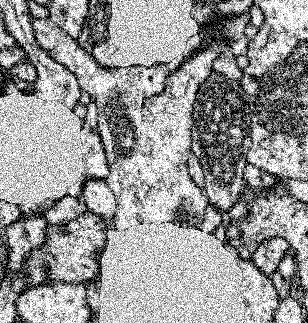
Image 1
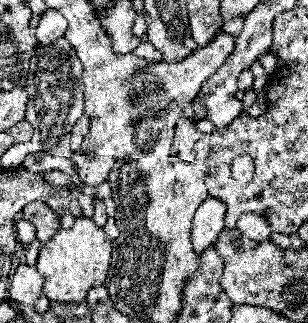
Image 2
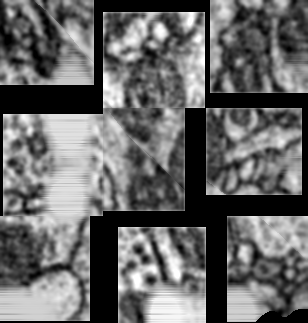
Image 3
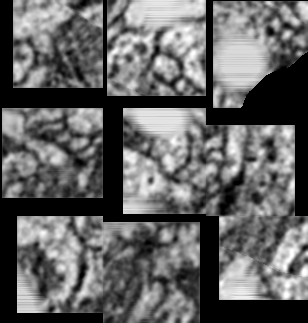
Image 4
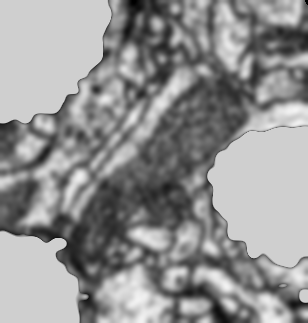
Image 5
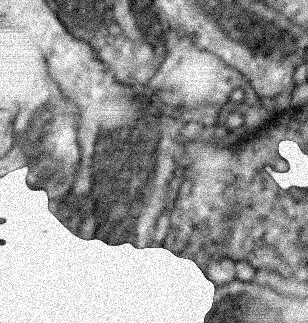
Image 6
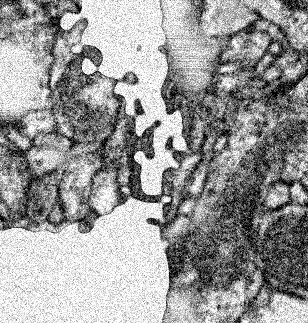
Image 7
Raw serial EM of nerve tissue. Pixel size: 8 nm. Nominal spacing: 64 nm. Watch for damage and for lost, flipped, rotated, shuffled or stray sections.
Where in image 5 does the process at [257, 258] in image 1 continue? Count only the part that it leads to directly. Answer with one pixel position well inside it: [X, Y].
[194, 305]

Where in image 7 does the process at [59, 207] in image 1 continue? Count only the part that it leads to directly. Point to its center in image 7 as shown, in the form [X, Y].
[280, 195]

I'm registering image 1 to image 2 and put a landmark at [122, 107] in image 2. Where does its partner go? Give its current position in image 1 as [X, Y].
[153, 146]

